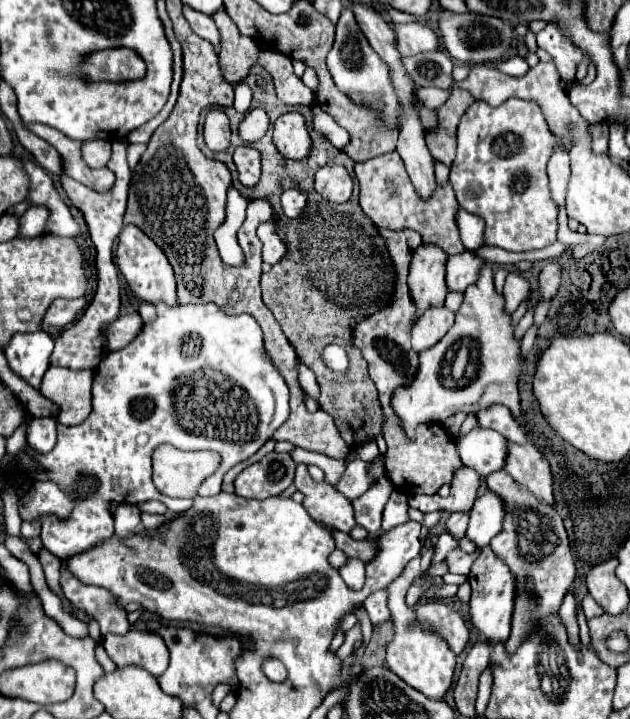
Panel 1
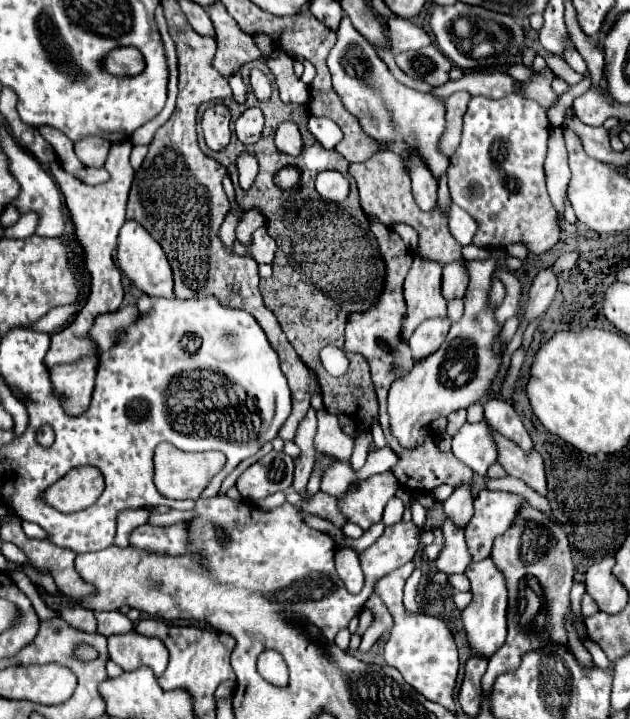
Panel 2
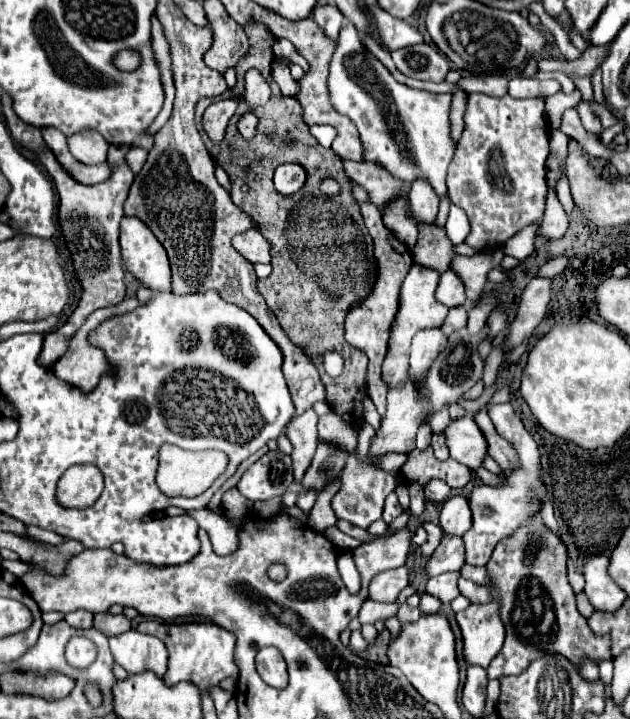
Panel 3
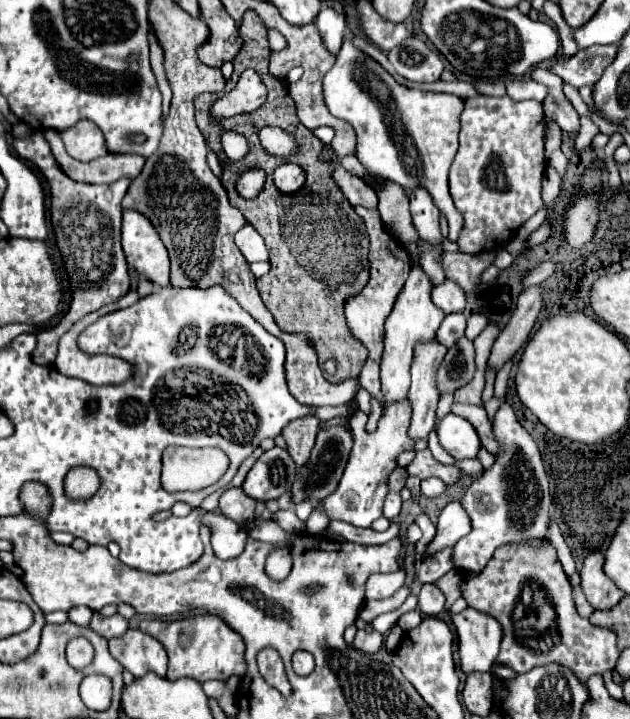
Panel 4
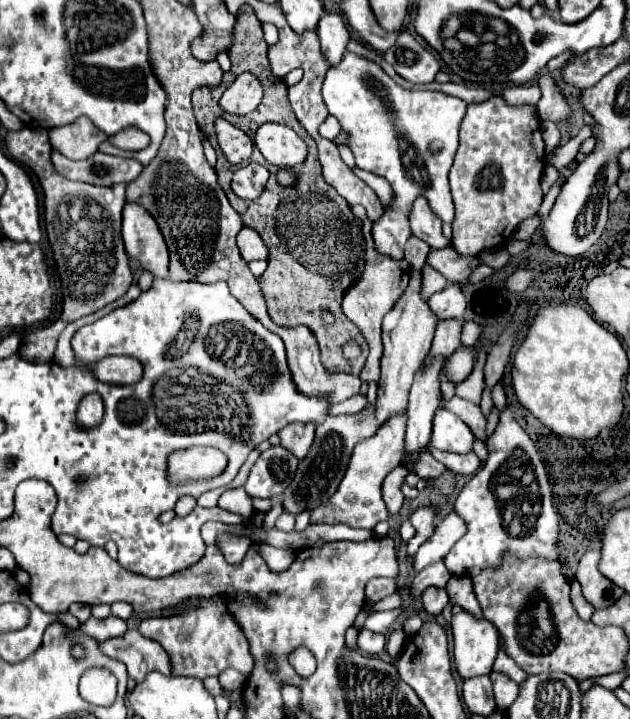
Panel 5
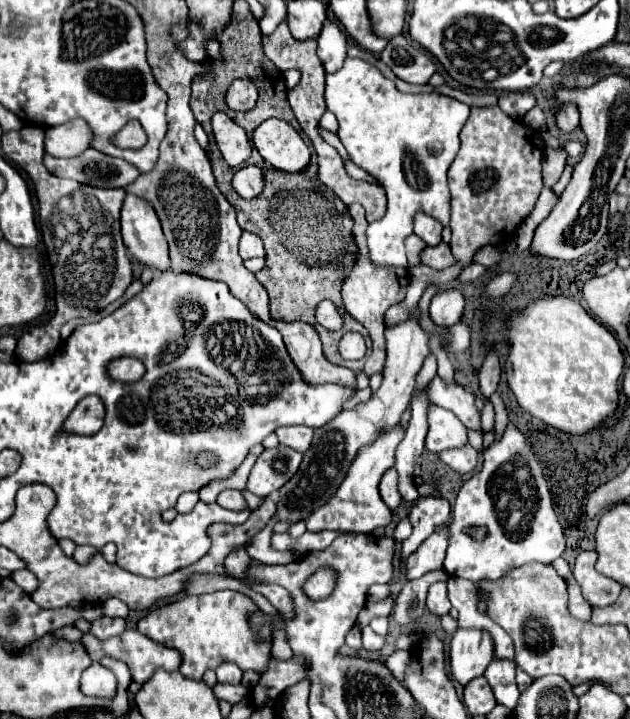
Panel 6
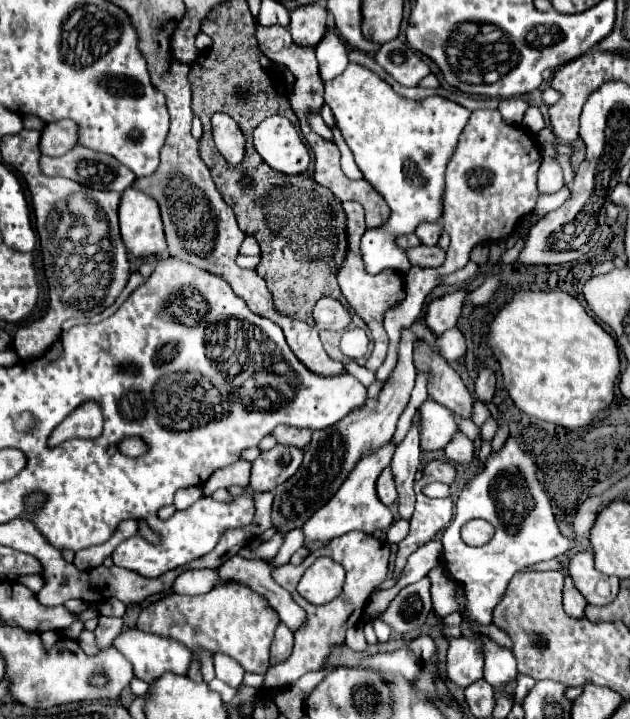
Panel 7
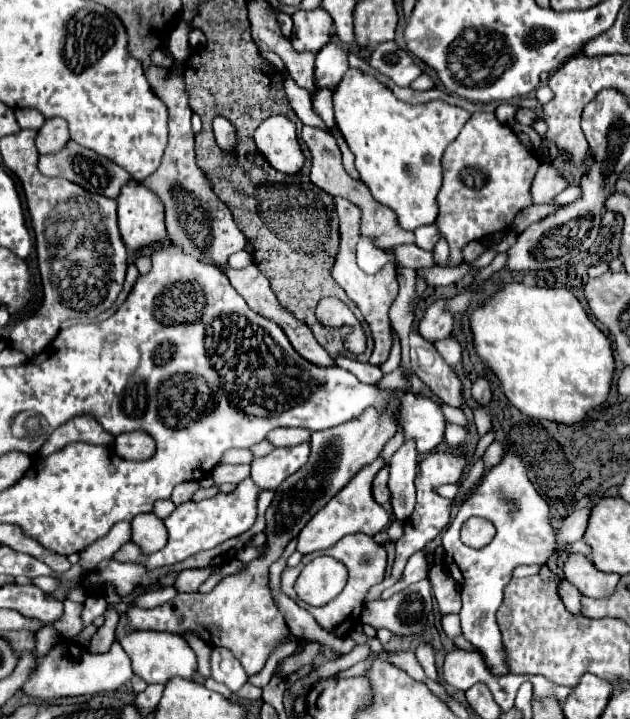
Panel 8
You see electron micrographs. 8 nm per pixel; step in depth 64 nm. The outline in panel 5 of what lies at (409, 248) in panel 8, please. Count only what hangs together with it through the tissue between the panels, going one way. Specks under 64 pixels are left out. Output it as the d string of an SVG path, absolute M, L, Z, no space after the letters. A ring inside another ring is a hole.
M454 248L444 250L430 250L428 264L434 266L438 272L442 272L444 278L448 278L454 284L466 284L472 270L478 268L482 262L478 256L462 256Z

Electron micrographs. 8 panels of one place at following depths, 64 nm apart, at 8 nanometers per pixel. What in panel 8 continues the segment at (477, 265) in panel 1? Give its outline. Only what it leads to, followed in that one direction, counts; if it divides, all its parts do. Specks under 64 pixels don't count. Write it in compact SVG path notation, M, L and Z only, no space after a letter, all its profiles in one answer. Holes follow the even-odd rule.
M438 300L434 302L424 318L420 320L418 328L420 328L420 334L426 336L426 340L430 342L436 342L436 340L442 340L446 338L450 332L452 332L452 326L454 326L454 316L448 312L446 308L448 300Z

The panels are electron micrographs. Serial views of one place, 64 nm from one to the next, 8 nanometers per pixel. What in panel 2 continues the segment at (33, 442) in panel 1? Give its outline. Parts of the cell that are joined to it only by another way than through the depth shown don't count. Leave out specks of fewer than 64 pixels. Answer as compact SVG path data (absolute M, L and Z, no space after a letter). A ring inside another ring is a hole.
M46 424L46 426L42 426L38 432L36 432L36 440L38 440L38 444L40 446L46 446L46 448L50 448L52 446L52 442L54 442L54 430Z

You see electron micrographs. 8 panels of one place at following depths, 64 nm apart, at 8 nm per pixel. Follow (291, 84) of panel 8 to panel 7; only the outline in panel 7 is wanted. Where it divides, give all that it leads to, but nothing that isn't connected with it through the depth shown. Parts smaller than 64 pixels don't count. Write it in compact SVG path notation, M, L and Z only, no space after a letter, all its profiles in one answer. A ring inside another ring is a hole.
M310 114L310 126L312 126L312 130L314 130L318 136L322 136L322 138L328 140L328 142L334 142L332 130L324 124L324 120L322 120L320 114Z

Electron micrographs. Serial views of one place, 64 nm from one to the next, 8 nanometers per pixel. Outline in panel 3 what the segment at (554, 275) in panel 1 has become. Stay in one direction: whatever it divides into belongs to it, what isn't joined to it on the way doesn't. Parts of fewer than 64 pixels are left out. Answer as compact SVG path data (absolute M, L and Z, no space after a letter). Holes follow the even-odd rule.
M532 278L522 294L522 302L518 306L516 318L510 324L510 336L506 348L518 346L526 336L534 332L534 328L542 322L546 314L546 306L550 302L550 278Z

